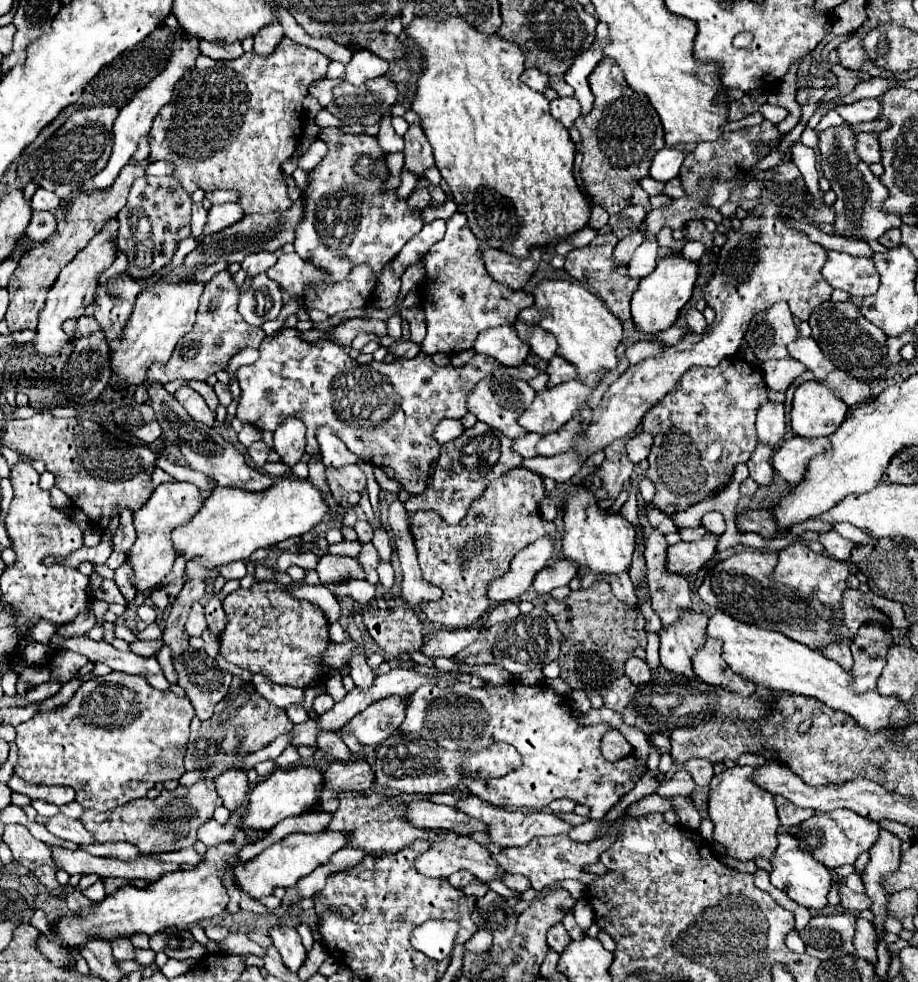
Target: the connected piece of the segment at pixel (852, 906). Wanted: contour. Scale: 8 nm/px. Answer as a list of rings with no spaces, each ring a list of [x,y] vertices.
[[[840,885],[840,903],[844,909],[848,909],[852,913],[860,913],[864,909],[870,909],[870,905],[872,905],[868,895],[858,895],[858,893],[850,891],[846,885]]]

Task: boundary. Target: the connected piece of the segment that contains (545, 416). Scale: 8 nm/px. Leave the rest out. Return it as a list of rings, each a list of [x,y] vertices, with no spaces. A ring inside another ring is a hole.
[[[590,375],[586,385],[580,381],[568,381],[554,389],[540,391],[522,417],[518,417],[518,425],[522,425],[526,433],[548,435],[558,431],[566,421],[572,419],[576,409],[586,405],[596,385],[598,375]]]

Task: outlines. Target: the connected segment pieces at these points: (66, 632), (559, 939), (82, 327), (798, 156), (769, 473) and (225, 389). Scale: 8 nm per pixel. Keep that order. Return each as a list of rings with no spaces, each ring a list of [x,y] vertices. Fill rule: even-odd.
[[[88,583],[86,587],[86,595],[90,597],[90,609],[86,609],[86,613],[80,613],[72,625],[62,625],[58,627],[58,635],[64,635],[64,637],[74,637],[86,635],[87,632],[96,625],[96,615],[92,611],[92,603],[94,603],[94,597],[92,597],[92,585]]]
[[[562,923],[550,927],[550,931],[548,931],[548,945],[550,945],[550,949],[554,949],[556,953],[562,953],[568,943],[570,943],[570,935],[566,933]]]
[[[80,317],[78,319],[78,329],[76,329],[78,335],[90,335],[96,331],[102,331],[102,327],[98,325],[98,321],[94,317]]]
[[[796,141],[796,143],[792,143],[790,145],[790,151],[792,151],[792,155],[794,155],[794,163],[796,163],[796,167],[802,171],[802,179],[806,181],[806,187],[808,187],[808,191],[814,195],[814,207],[822,207],[824,205],[824,201],[822,201],[822,191],[820,191],[820,187],[818,187],[818,171],[816,171],[816,155],[814,155],[814,151],[810,149],[810,147],[806,147],[806,145],[802,145],[800,141]]]
[[[758,445],[756,451],[752,453],[750,461],[746,463],[750,469],[750,477],[758,483],[758,485],[772,485],[774,483],[774,469],[772,469],[772,453],[774,449],[768,445]]]
[[[217,382],[214,385],[215,393],[218,397],[219,403],[227,407],[232,401],[232,394],[227,384]]]

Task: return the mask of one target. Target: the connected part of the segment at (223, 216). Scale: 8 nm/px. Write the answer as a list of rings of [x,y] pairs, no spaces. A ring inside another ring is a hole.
[[[224,203],[224,205],[218,205],[218,207],[212,207],[208,211],[208,225],[204,229],[204,235],[198,237],[198,243],[206,237],[206,235],[212,235],[216,231],[222,231],[230,225],[234,225],[234,221],[240,221],[244,217],[242,213],[242,205],[238,203]]]

